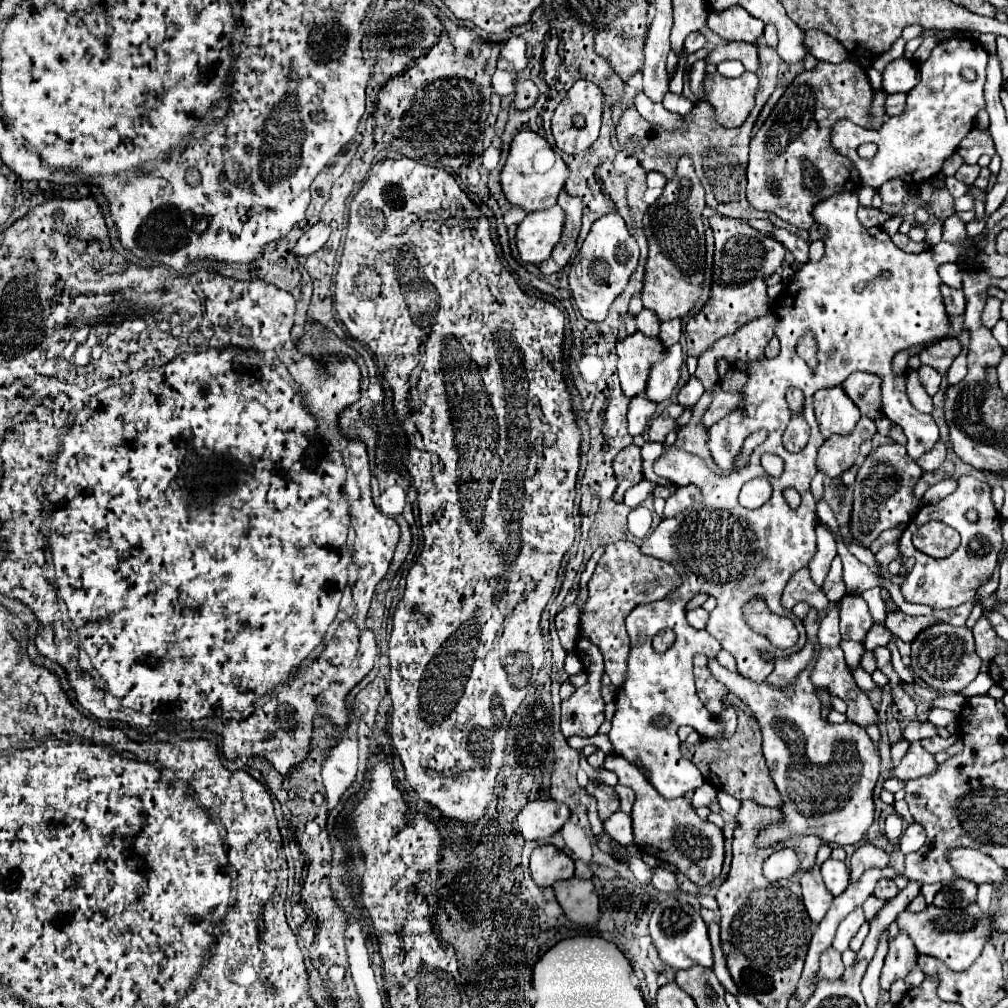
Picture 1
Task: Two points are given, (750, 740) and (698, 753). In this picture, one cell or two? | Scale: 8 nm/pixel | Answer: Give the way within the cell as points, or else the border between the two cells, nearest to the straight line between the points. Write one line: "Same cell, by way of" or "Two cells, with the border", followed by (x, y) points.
Same cell, by way of (747, 749)

